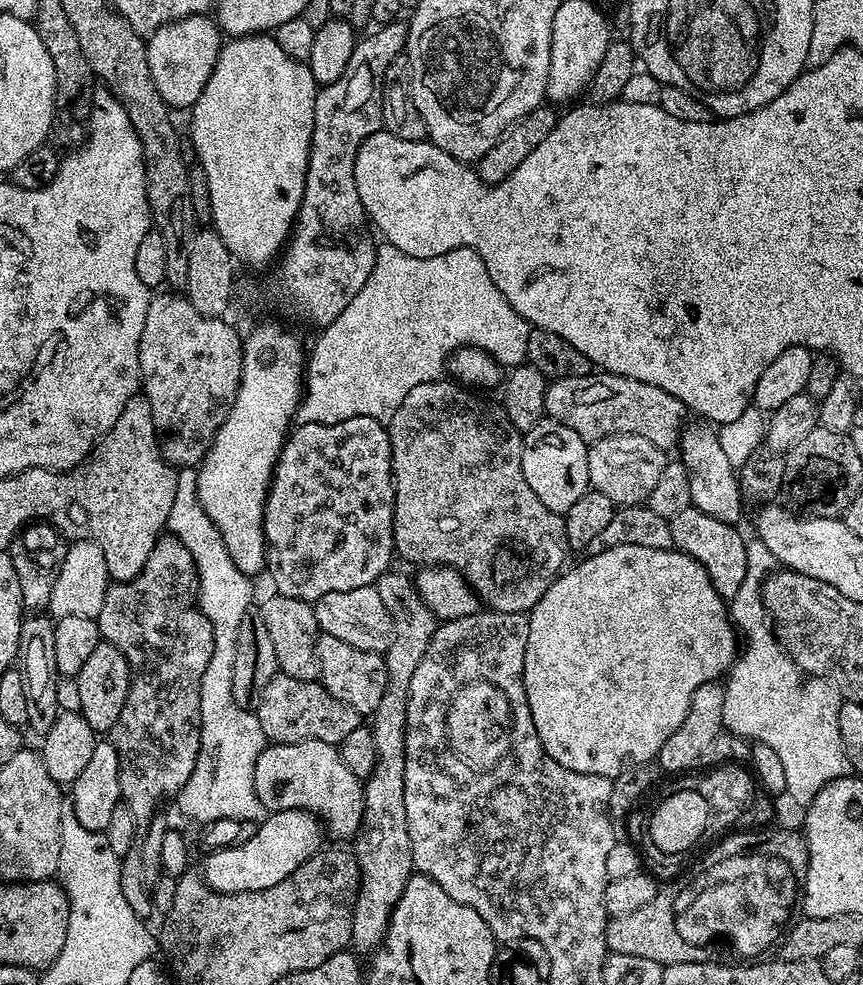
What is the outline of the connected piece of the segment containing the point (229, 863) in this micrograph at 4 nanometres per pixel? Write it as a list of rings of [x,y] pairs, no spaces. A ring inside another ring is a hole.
[[[281,808],[265,815],[264,819],[257,823],[256,833],[254,838],[250,838],[250,842],[242,842],[238,846],[230,846],[217,852],[208,852],[205,855],[202,875],[206,883],[219,892],[266,890],[266,886],[275,886],[277,882],[282,882],[282,878],[290,878],[290,874],[294,874],[294,870],[302,866],[302,862],[306,862],[314,853],[321,851],[325,843],[323,840],[326,840],[326,832],[319,816],[301,808]]]

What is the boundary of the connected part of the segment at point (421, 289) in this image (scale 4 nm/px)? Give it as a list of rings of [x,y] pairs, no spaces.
[[[387,242],[381,243],[376,249],[376,265],[370,278],[366,278],[366,286],[362,286],[362,290],[358,290],[358,294],[354,294],[354,302],[350,302],[350,306],[346,306],[346,310],[342,310],[342,314],[338,314],[338,318],[334,318],[334,322],[330,322],[330,326],[326,326],[317,335],[320,337],[317,338],[316,345],[313,348],[311,345],[310,351],[307,353],[307,380],[302,388],[300,406],[296,410],[295,419],[300,424],[337,424],[338,422],[346,422],[350,418],[369,416],[375,420],[387,422],[391,420],[394,410],[398,410],[398,406],[402,406],[402,398],[406,398],[406,394],[410,394],[410,390],[414,390],[414,386],[422,386],[422,382],[438,380],[445,375],[448,358],[456,349],[465,346],[485,348],[487,352],[491,352],[501,366],[515,366],[525,363],[528,359],[528,339],[531,333],[532,328],[528,321],[522,318],[522,314],[518,314],[518,310],[514,310],[514,306],[510,306],[510,302],[506,302],[502,290],[498,290],[498,286],[494,286],[494,282],[490,278],[490,270],[486,270],[486,262],[482,262],[476,249],[455,248],[434,258],[414,258],[410,254],[398,250],[398,246]]]

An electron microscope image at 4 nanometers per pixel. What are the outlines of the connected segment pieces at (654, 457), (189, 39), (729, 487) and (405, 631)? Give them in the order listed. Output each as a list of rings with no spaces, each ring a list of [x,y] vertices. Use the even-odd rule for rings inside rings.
[[[634,434],[603,436],[588,444],[588,482],[593,492],[606,494],[613,504],[644,504],[650,498],[666,463],[665,449]]]
[[[205,14],[163,24],[147,37],[146,43],[150,74],[154,78],[154,86],[158,86],[158,94],[162,94],[169,109],[191,109],[198,102],[222,47],[222,33],[215,19]]]
[[[700,422],[697,428],[685,427],[680,433],[678,459],[688,468],[691,507],[702,510],[702,514],[710,514],[710,518],[718,518],[720,522],[739,525],[746,501],[740,490],[737,469],[726,458],[717,433],[704,422]]]
[[[389,570],[377,578],[374,587],[386,610],[392,612],[394,638],[382,654],[388,675],[386,690],[382,690],[378,710],[374,710],[370,717],[378,758],[374,774],[363,781],[364,817],[360,819],[360,831],[354,840],[354,855],[360,867],[360,889],[356,895],[356,905],[352,907],[351,947],[357,953],[365,954],[375,952],[384,943],[388,926],[392,923],[392,911],[414,875],[410,830],[406,826],[407,699],[411,697],[414,670],[438,627],[436,616],[428,609],[426,602],[422,602],[411,575]]]

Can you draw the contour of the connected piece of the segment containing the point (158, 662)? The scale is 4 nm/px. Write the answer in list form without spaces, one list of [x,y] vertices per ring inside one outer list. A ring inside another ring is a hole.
[[[164,534],[157,539],[154,550],[150,550],[150,558],[146,558],[146,566],[142,566],[142,570],[132,580],[123,582],[109,583],[108,593],[106,594],[106,602],[102,602],[102,614],[98,614],[95,618],[96,625],[100,627],[100,635],[107,643],[118,646],[118,650],[122,650],[122,654],[126,658],[126,662],[132,671],[130,678],[130,690],[126,694],[126,706],[122,706],[122,714],[118,714],[118,722],[112,727],[110,739],[112,745],[118,750],[118,786],[123,803],[127,804],[130,814],[134,814],[134,822],[137,829],[143,830],[147,828],[148,823],[152,821],[161,811],[160,799],[163,796],[171,794],[179,794],[182,786],[186,782],[190,782],[190,774],[194,774],[194,762],[198,762],[198,750],[200,749],[200,683],[202,682],[202,674],[206,674],[206,666],[210,666],[210,654],[214,654],[214,634],[212,633],[212,624],[204,613],[198,607],[198,577],[196,575],[196,563],[190,554],[190,550],[186,550],[186,546],[182,546],[182,542],[177,540],[171,534]]]

